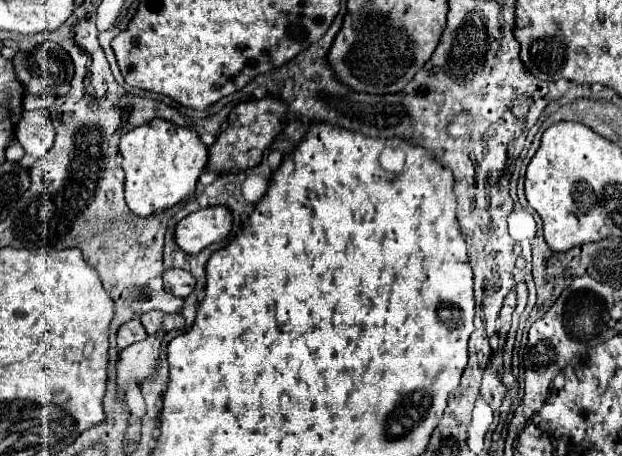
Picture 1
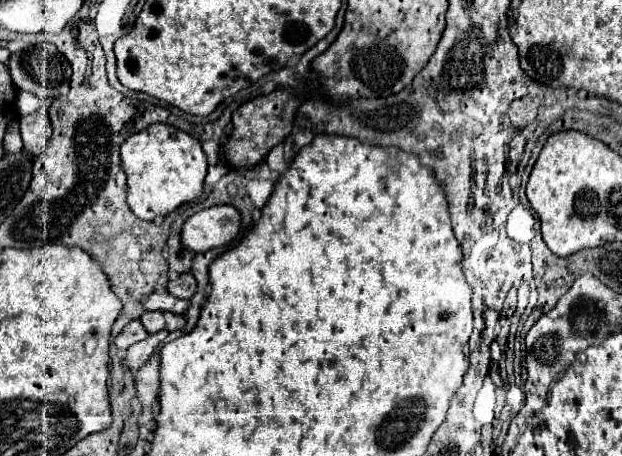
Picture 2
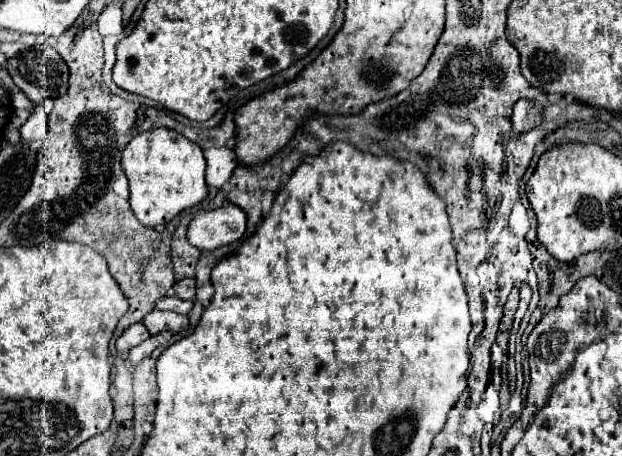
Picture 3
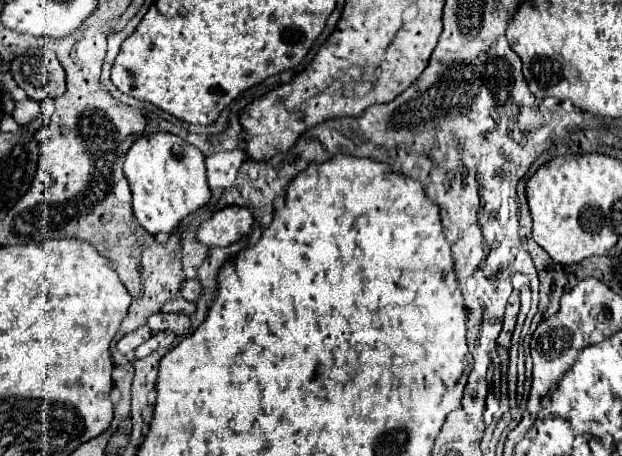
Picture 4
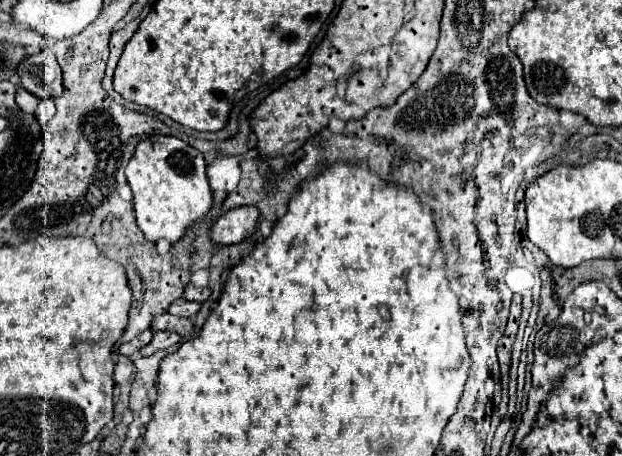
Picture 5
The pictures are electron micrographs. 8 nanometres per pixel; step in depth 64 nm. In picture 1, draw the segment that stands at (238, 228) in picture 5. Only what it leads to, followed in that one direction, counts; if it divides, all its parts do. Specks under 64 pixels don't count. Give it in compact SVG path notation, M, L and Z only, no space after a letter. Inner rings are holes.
M210 206L188 214L176 224L174 242L186 254L196 254L204 246L222 242L232 228L232 214L224 206Z

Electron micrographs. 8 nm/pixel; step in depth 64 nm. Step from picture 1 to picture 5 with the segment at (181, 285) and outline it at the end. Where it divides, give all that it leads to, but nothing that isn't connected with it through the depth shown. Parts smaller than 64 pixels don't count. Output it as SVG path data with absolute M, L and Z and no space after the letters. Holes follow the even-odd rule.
M188 284L184 288L184 298L186 300L194 300L194 302L204 302L210 298L210 290L208 288L200 288L200 286L194 286L194 284Z

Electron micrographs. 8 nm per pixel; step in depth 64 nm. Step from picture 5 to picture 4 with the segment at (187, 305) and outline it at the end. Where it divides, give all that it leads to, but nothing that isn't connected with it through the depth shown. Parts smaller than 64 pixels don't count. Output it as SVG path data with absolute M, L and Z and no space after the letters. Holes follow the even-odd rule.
M176 296L174 300L166 302L166 304L160 308L160 312L176 312L176 314L186 314L186 316L190 316L194 310L196 310L196 304L184 300L182 296Z

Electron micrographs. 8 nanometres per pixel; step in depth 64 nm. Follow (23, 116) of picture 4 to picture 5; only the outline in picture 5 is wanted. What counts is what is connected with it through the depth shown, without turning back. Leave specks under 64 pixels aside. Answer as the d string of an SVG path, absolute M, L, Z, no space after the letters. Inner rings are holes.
M20 90L20 94L16 96L16 104L18 104L18 108L24 112L24 114L36 114L36 110L38 110L38 98L36 96L32 96L30 92L24 92L24 90Z

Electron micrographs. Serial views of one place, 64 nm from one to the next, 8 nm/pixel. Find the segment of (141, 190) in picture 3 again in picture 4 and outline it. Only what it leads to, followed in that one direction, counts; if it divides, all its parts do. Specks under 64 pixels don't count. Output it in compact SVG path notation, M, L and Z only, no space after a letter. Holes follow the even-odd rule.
M170 132L140 136L126 152L124 174L132 190L134 216L150 234L170 234L182 218L196 212L210 200L204 154L196 146Z

